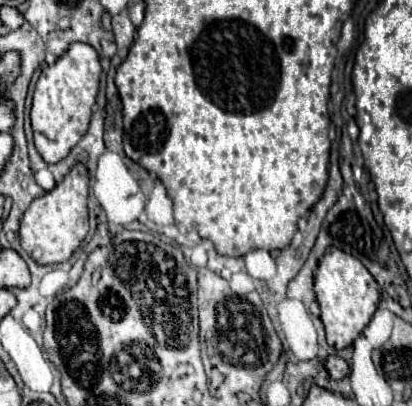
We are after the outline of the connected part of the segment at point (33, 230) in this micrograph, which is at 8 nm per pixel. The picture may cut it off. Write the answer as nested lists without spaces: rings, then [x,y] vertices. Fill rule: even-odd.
[[[76,164],[70,170],[70,174],[60,184],[56,184],[54,190],[46,192],[40,198],[34,198],[30,208],[24,212],[20,222],[22,248],[38,264],[66,262],[88,234],[86,200],[88,200],[88,170],[84,164]]]

